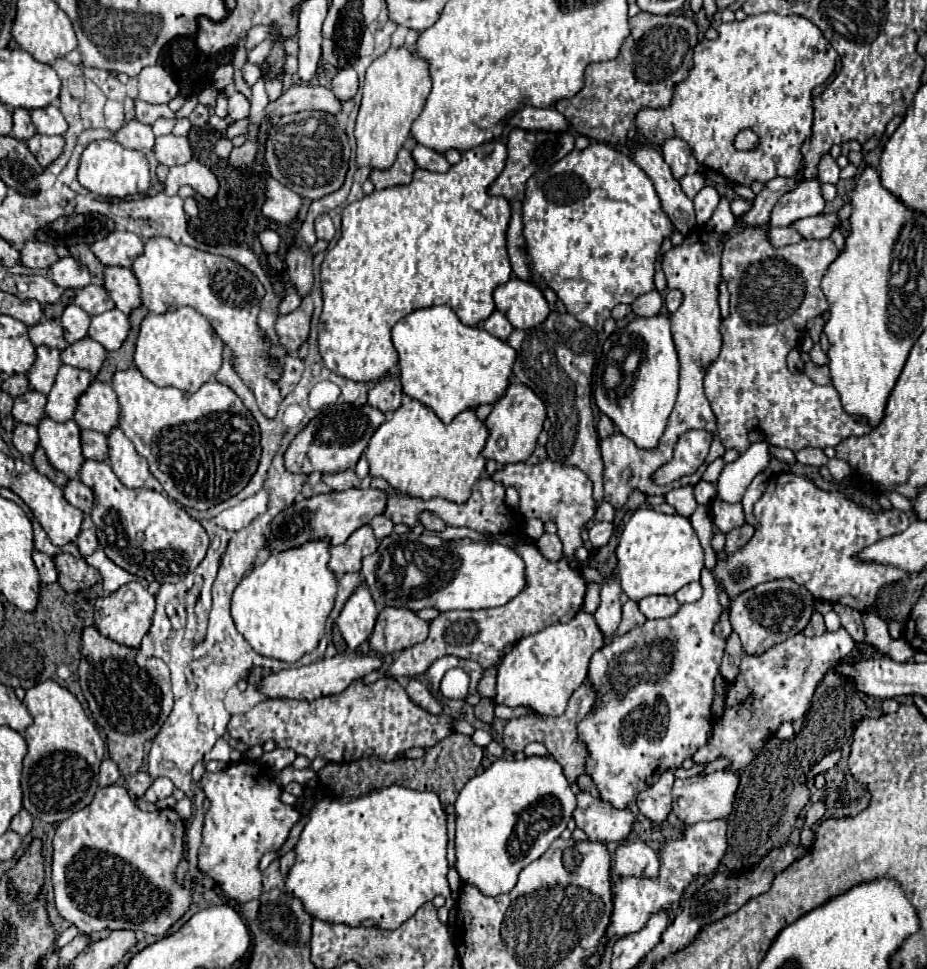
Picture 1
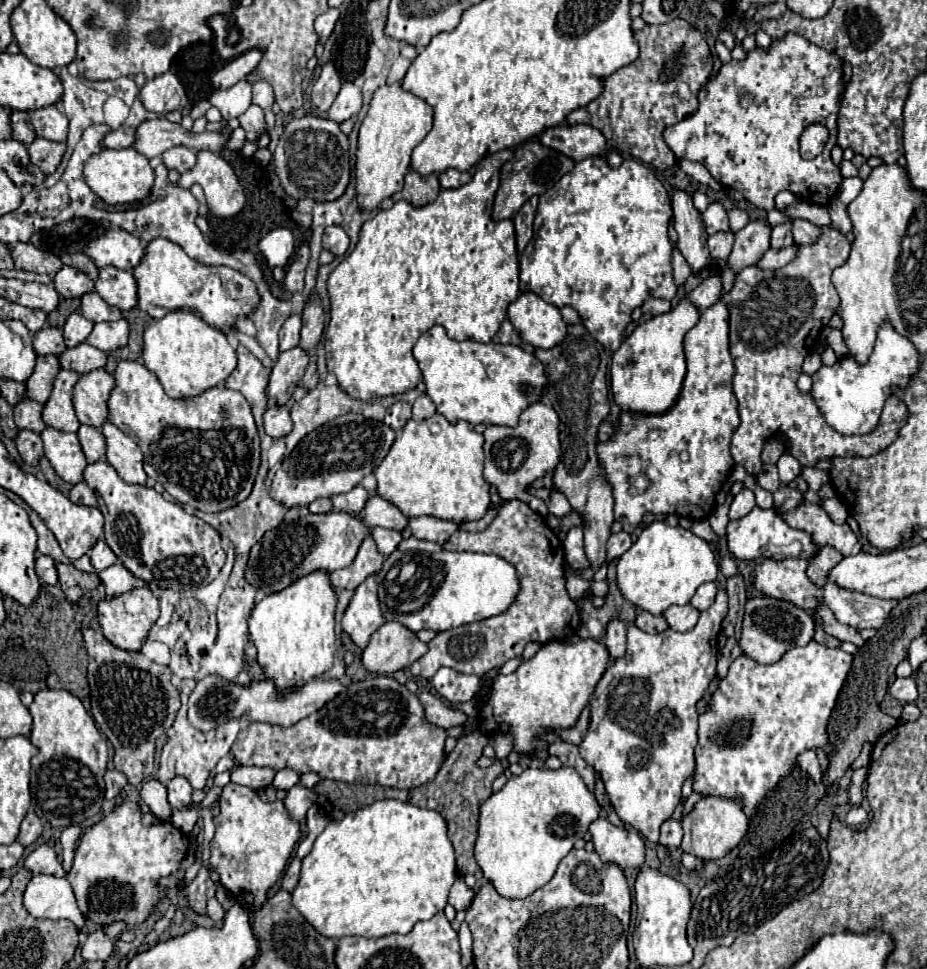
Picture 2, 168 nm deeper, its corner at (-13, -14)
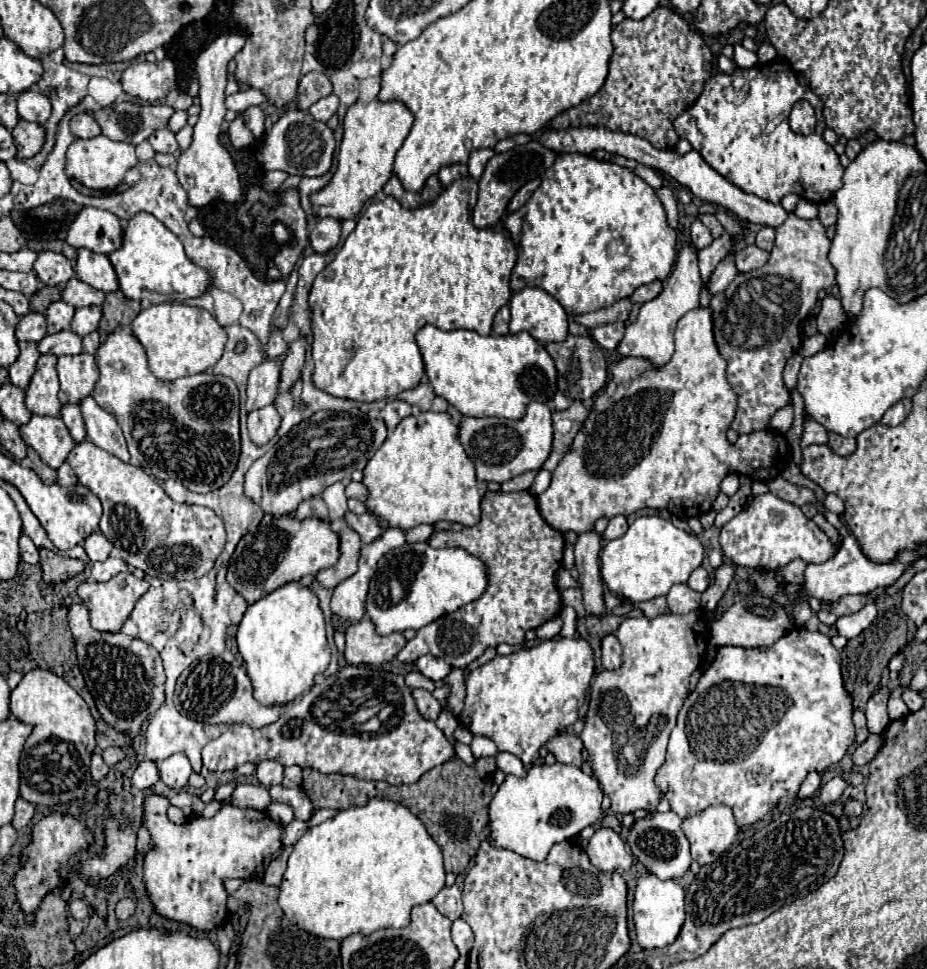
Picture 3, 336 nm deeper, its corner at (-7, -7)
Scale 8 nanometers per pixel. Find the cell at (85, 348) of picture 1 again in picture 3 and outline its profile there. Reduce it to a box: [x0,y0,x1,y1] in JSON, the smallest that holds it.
[37,330,81,356]

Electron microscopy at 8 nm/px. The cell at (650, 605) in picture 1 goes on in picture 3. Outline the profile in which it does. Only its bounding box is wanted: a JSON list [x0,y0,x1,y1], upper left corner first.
[667,584,701,614]

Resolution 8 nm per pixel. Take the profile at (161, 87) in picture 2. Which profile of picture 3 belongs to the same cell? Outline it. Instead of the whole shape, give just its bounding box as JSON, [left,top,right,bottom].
[121,58,175,102]

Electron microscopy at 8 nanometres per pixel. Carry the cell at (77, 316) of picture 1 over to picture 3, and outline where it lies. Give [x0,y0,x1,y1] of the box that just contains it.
[45,300,75,334]

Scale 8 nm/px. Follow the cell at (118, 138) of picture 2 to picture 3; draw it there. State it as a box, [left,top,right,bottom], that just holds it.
[69,114,101,138]

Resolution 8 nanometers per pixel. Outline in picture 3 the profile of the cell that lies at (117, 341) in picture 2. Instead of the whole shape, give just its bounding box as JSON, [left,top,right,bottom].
[71,306,101,336]

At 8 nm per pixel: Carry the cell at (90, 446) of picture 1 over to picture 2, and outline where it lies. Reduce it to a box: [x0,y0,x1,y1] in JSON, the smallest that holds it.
[77,425,107,463]

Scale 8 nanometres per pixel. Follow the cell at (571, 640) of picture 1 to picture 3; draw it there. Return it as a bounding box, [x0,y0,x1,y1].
[461,638,593,766]

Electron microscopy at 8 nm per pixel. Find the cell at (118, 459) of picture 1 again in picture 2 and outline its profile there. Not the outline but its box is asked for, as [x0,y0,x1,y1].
[101,423,147,485]

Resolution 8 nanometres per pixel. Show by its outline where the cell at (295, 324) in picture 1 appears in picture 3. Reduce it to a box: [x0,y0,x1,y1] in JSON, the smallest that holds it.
[245,356,283,412]

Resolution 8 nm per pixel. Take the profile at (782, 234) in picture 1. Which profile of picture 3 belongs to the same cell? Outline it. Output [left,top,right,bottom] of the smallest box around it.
[735,246,769,272]

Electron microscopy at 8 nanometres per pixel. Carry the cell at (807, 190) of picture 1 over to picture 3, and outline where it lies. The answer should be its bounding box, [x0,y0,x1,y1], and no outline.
[755,226,775,250]

